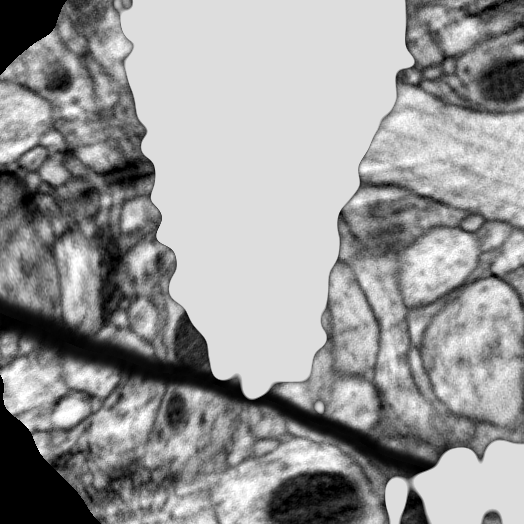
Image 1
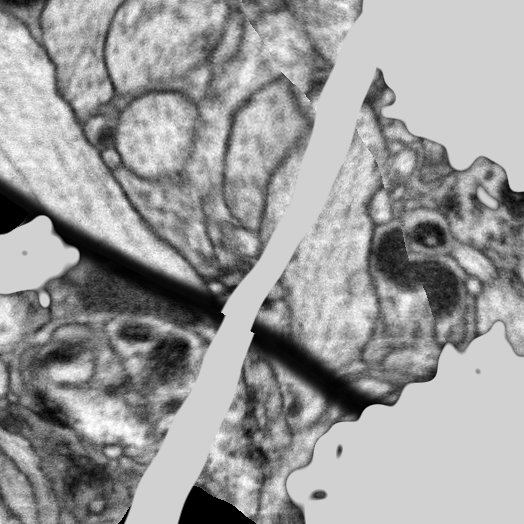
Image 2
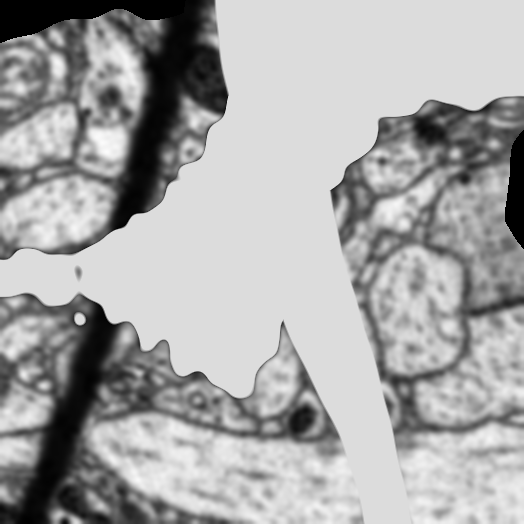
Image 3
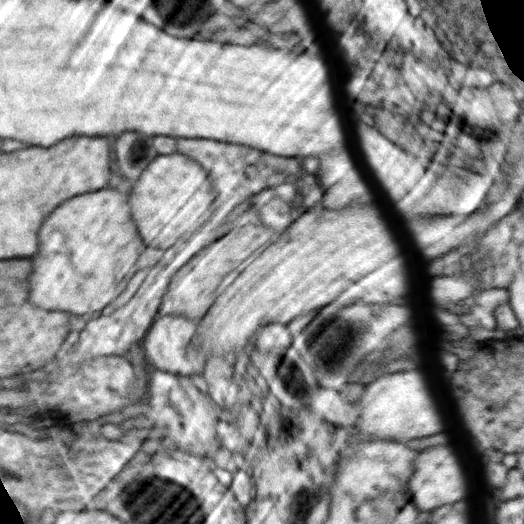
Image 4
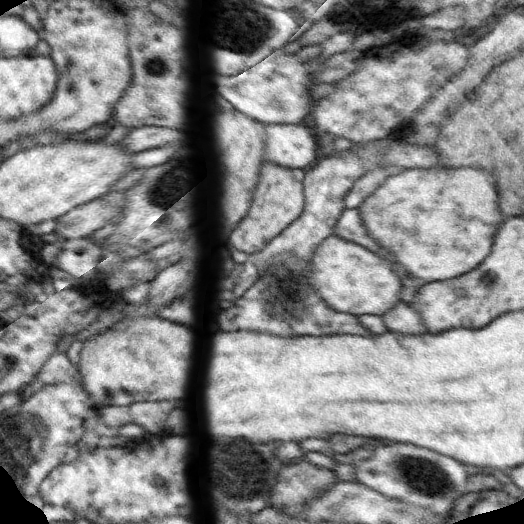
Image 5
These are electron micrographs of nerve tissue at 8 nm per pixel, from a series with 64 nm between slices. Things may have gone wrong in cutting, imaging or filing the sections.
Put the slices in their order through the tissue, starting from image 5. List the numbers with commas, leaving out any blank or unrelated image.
5, 1, 2, 4, 3

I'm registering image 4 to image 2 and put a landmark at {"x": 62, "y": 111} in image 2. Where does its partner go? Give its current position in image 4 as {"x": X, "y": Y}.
{"x": 94, "y": 125}

